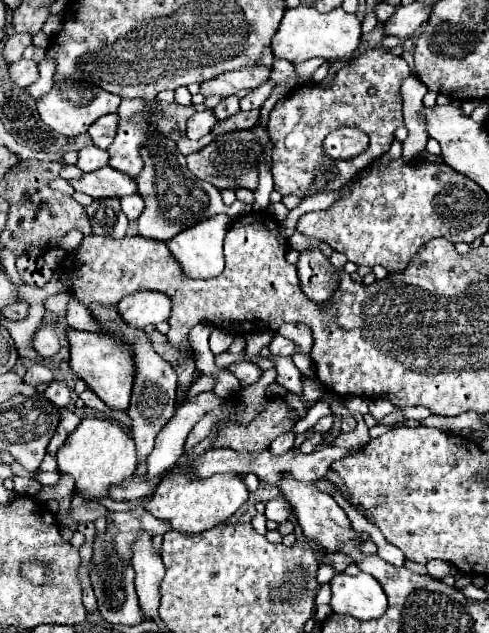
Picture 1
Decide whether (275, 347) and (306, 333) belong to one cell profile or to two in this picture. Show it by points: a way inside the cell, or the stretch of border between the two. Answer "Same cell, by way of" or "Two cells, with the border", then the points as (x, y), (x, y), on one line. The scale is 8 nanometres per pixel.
Two cells, with the border (277, 333), (292, 340), (292, 342), (294, 342), (294, 344), (297, 346), (297, 352)

